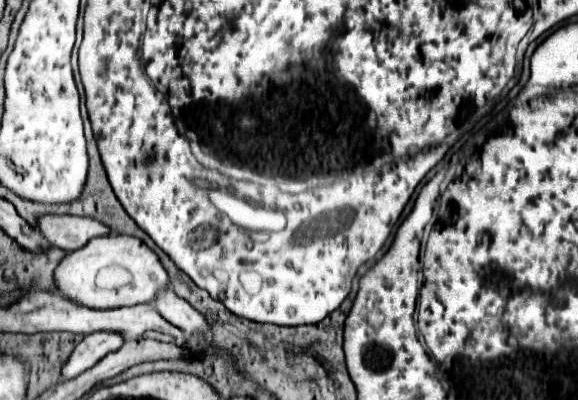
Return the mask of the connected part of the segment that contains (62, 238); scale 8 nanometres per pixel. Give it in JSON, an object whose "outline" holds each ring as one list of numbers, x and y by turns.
{"outline":[[44,215,38,221,38,229,54,247,60,247,64,251,82,249,90,239,110,235,110,229,100,221,70,215]]}

